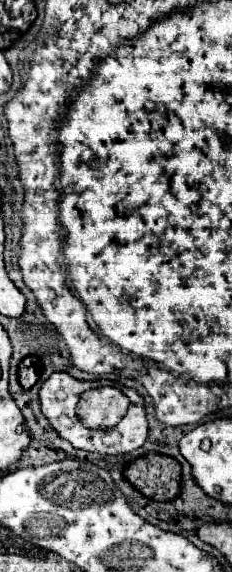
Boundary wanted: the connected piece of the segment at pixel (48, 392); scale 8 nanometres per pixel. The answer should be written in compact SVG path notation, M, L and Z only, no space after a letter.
M53 373L43 387L39 389L39 403L41 403L41 411L47 417L49 425L59 433L61 439L69 441L75 449L83 449L83 451L97 451L103 455L125 455L131 453L135 449L139 449L149 435L147 429L147 417L145 417L145 407L143 407L143 399L137 395L135 389L127 389L121 387L121 393L131 401L129 409L125 413L125 417L109 429L87 429L81 419L75 413L75 403L79 403L81 393L89 391L89 389L97 389L101 387L101 381L79 381L73 379L69 373Z

